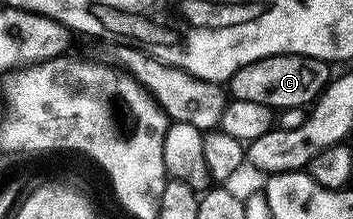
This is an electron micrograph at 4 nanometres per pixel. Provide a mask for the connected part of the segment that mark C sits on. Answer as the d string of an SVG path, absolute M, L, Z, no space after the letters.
M295 53L265 57L248 67L242 67L228 82L228 93L233 100L262 104L271 111L302 109L313 106L318 96L332 80L331 66L320 59Z

